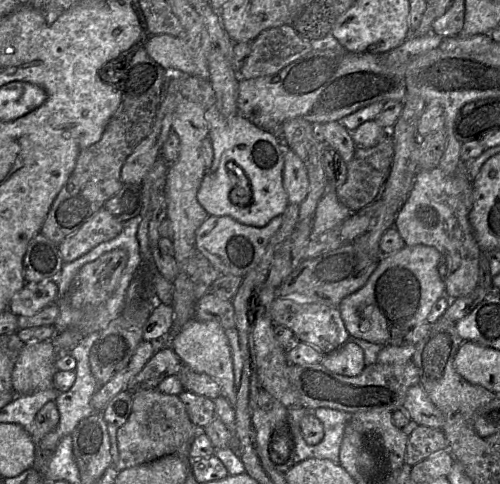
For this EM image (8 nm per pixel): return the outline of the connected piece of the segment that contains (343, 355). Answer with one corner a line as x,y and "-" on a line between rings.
350,340
336,351
324,355
322,364
329,371
348,377
359,375
366,366
362,348

